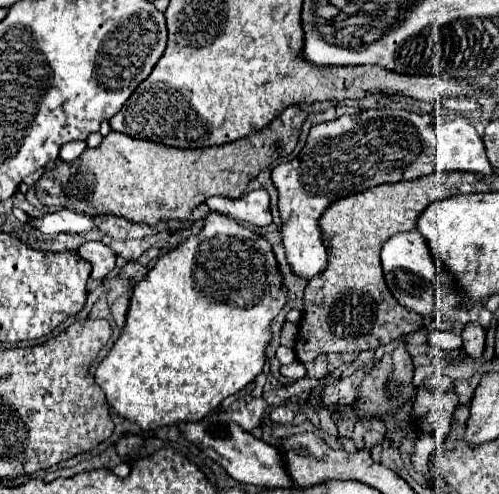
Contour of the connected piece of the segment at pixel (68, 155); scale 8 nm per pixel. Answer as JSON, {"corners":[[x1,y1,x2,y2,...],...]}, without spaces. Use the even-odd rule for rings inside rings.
{"corners":[[68,142,62,146,60,150,60,158,66,162,72,162,74,158,78,158,82,152,86,150,86,142]]}

